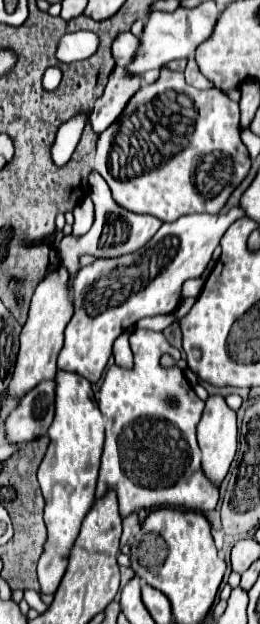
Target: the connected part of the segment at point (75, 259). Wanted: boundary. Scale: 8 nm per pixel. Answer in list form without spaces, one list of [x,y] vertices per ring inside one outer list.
[[[91,185],[91,199],[95,203],[95,223],[89,229],[89,233],[85,233],[79,239],[69,239],[63,237],[61,245],[59,245],[59,257],[61,257],[61,265],[65,265],[71,273],[71,277],[75,277],[77,269],[79,269],[79,257],[83,253],[93,255],[93,257],[119,257],[125,253],[133,253],[137,249],[141,249],[161,227],[159,219],[153,215],[139,215],[139,213],[129,213],[127,209],[121,209],[111,195],[109,185],[105,189],[97,189],[93,191]]]

